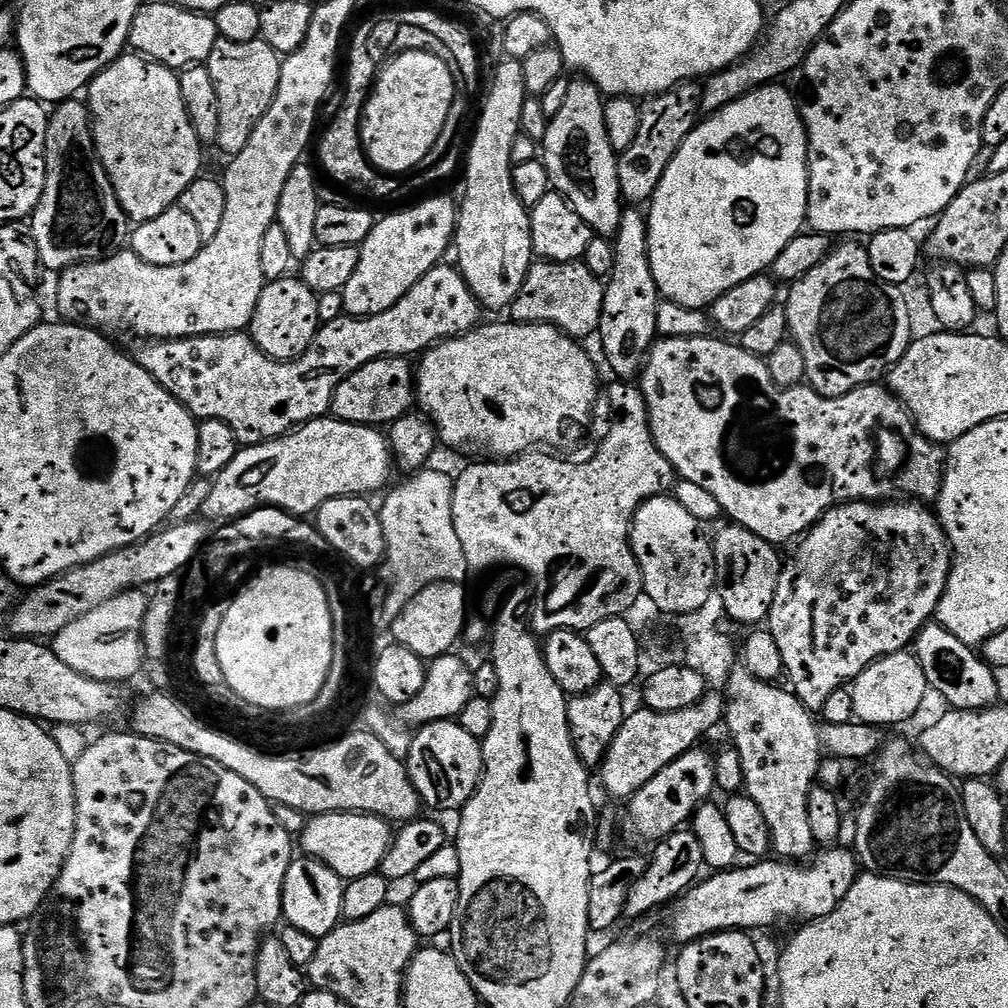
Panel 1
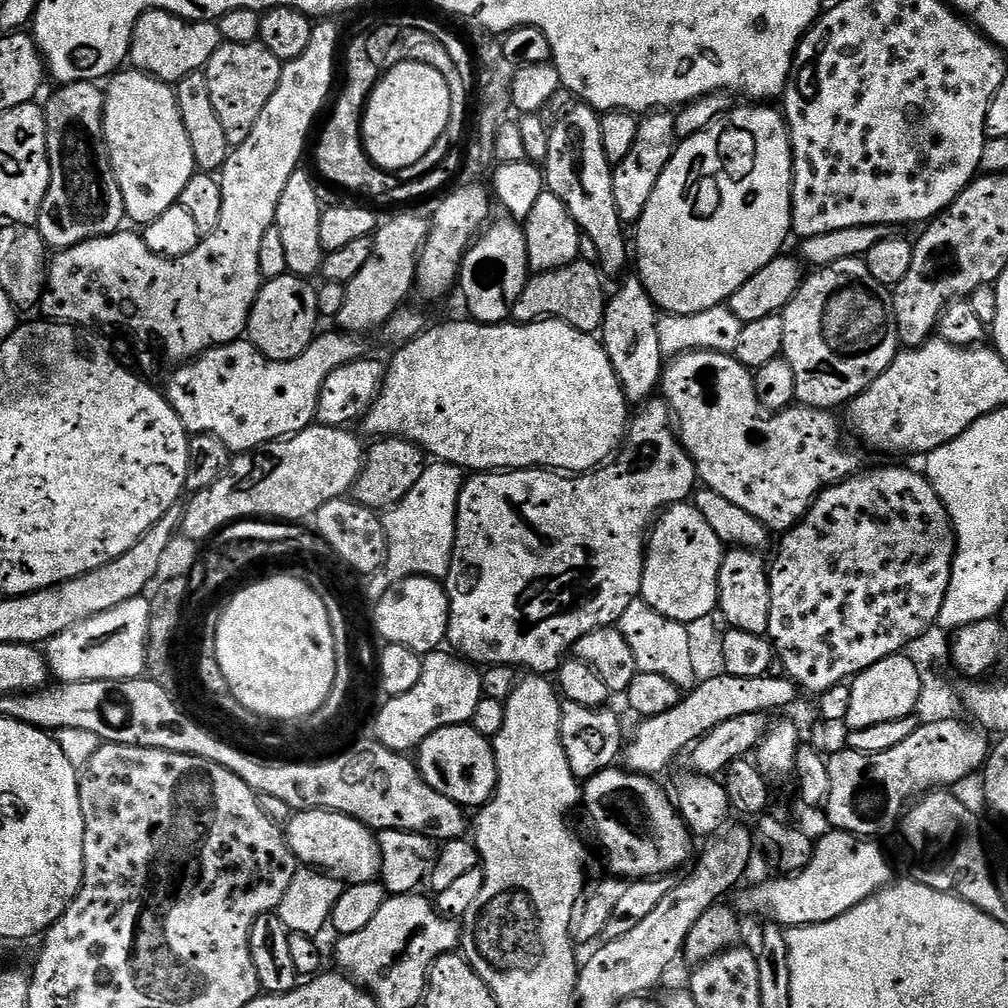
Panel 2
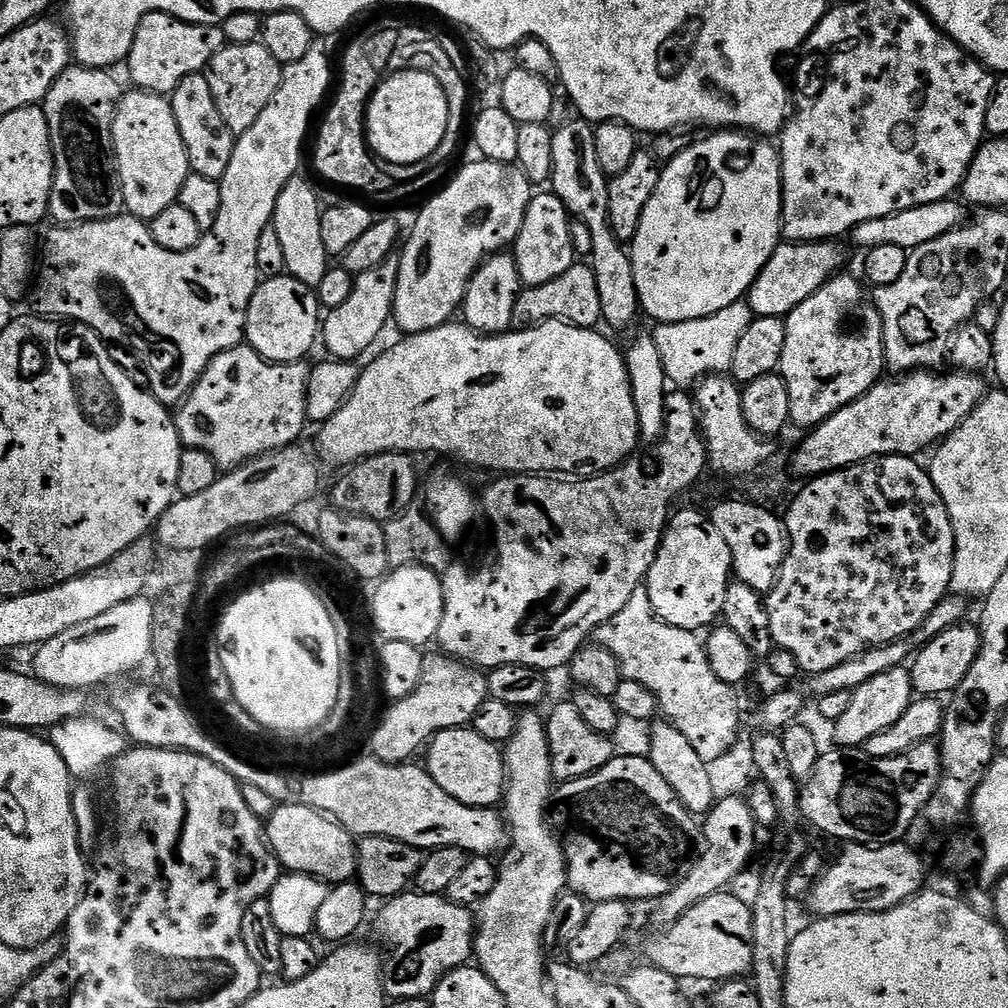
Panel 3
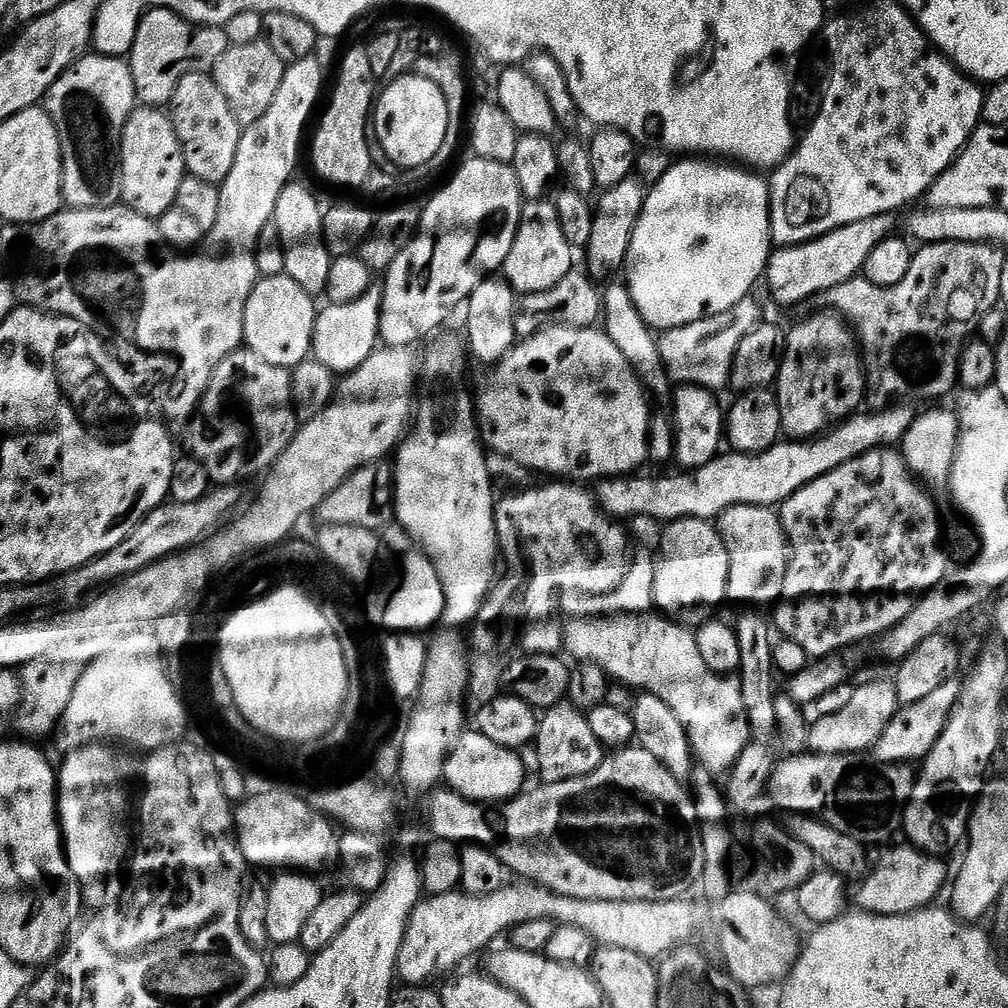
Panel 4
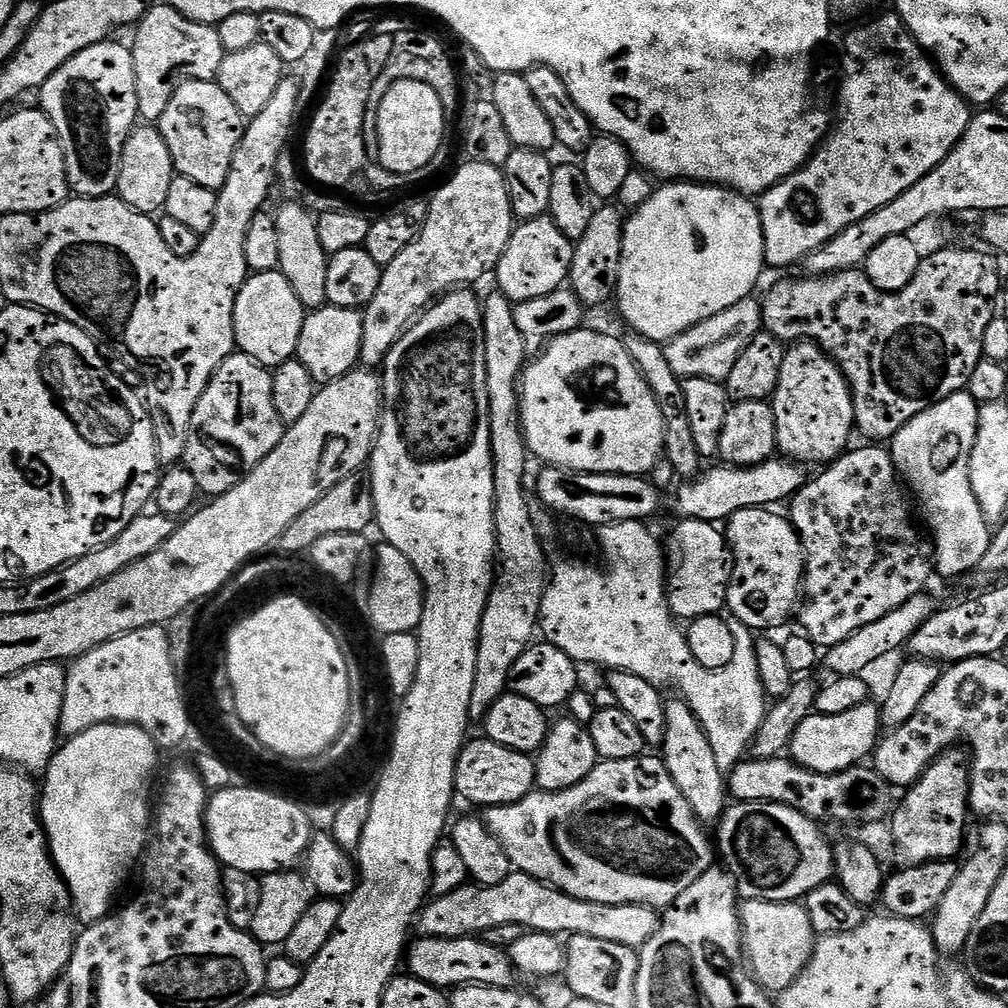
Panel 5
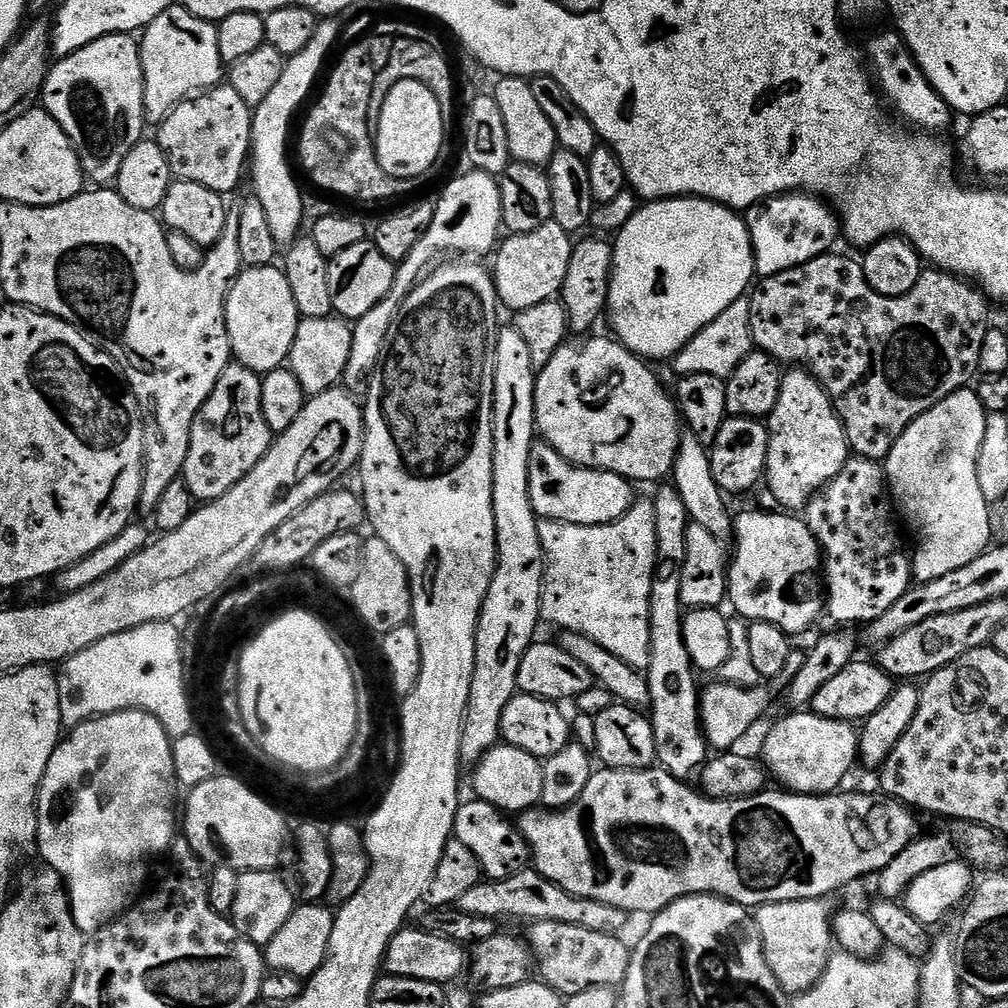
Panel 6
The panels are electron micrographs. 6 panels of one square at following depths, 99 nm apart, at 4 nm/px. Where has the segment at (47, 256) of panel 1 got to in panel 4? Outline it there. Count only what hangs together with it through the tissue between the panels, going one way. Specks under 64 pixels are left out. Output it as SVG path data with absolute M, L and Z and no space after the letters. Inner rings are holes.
M85 54L70 65L60 77L54 82L54 86L49 90L46 97L46 111L48 117L54 122L54 126L58 130L58 138L60 139L60 149L62 150L62 158L64 159L64 181L62 182L62 190L64 191L64 202L68 208L115 208L122 200L122 178L120 177L120 139L122 138L122 130L126 126L126 122L130 119L133 112L138 107L136 99L136 87L134 86L134 78L132 77L132 69L127 59L119 56L102 56L99 54Z

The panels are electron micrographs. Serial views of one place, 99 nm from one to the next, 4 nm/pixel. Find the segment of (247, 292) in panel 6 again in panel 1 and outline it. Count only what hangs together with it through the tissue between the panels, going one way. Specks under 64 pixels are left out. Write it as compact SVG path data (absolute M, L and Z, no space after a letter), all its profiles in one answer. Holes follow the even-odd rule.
M299 278L270 280L265 283L262 294L258 298L258 306L252 315L250 335L253 342L270 359L287 362L289 360L297 360L308 349L312 344L312 339L316 336L317 330L320 329L321 323L322 321L318 314L317 293L312 292L310 286L306 286L303 280Z

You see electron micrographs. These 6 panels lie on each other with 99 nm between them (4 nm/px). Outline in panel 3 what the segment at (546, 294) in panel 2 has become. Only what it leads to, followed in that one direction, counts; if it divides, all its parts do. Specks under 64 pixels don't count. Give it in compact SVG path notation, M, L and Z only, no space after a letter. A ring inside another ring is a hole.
M577 262L566 274L558 274L554 282L542 286L525 287L514 302L513 325L517 329L535 328L548 320L563 320L565 324L576 324L579 328L595 329L602 320L602 302L598 302L598 282L594 282L591 263Z

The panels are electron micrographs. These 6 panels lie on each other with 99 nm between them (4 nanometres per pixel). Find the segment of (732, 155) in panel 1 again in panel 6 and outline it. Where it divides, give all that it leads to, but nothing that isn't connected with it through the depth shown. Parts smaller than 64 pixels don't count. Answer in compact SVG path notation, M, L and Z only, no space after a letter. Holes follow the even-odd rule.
M695 196L645 203L637 207L634 218L630 218L630 222L626 222L626 226L614 236L606 309L606 320L612 323L611 335L645 361L671 361L684 349L686 342L698 334L698 330L710 326L726 306L749 291L755 276L748 225L739 211Z

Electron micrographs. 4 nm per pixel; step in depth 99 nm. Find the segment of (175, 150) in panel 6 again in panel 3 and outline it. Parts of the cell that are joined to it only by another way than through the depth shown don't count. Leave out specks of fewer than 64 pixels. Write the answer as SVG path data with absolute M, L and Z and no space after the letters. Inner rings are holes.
M195 72L182 78L182 82L178 82L178 86L171 92L170 99L178 130L182 134L182 142L186 146L189 169L202 174L202 178L220 181L226 174L226 166L230 166L237 137L222 119L207 75L204 72Z

